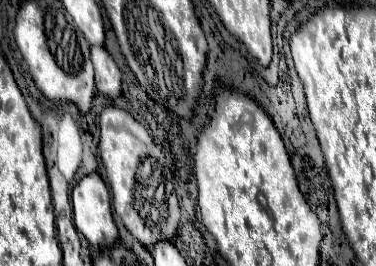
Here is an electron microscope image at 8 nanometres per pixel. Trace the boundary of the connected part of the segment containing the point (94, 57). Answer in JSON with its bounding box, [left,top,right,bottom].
[91,47,121,97]

